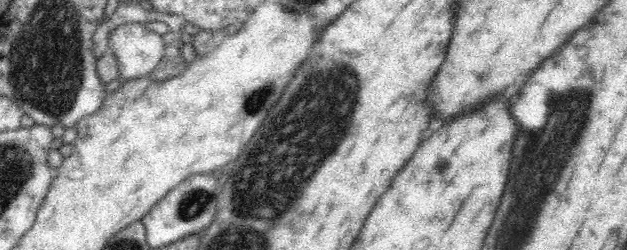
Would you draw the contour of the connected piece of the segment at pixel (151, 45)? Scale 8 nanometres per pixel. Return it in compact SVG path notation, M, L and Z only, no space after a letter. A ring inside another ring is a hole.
M139 21L118 24L109 32L107 41L124 82L152 75L165 47L162 37Z

